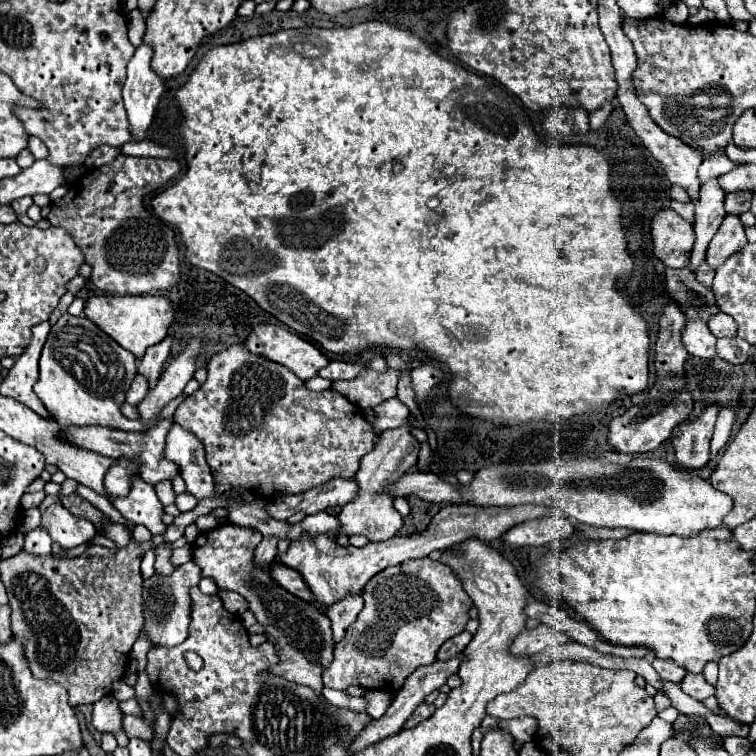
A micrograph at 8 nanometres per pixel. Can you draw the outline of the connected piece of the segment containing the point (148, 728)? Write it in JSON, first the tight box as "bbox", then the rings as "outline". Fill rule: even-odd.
{"bbox":[122,715,152,741],"outline":[[[122,715],[122,727],[128,739],[138,737],[142,741],[152,741],[152,725],[144,717],[136,715]]]}

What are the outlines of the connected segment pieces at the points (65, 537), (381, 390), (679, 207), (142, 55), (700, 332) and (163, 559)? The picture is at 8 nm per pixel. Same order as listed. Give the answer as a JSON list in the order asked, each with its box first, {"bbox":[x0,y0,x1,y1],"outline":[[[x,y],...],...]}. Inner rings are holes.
[{"bbox":[40,495,96,549],"outline":[[[46,495],[40,503],[40,513],[42,527],[46,527],[52,541],[64,549],[76,547],[76,543],[88,543],[96,535],[94,525],[86,519],[70,515],[70,511],[62,507],[58,495]]]},{"bbox":[332,369,398,409],"outline":[[[364,369],[352,381],[334,381],[332,391],[338,391],[350,403],[360,405],[362,409],[374,409],[376,405],[396,397],[398,371],[388,369],[386,373],[378,373],[374,369]]]},{"bbox":[672,201,694,223],"outline":[[[672,201],[672,209],[678,211],[678,215],[682,215],[686,221],[694,223],[694,203],[678,203],[678,201]]]},{"bbox":[122,43,164,141],"outline":[[[142,43],[128,63],[128,79],[122,89],[122,99],[134,141],[146,139],[146,131],[154,121],[154,113],[164,91],[164,81],[150,67],[150,47]]]},{"bbox":[682,319,718,359],"outline":[[[700,319],[694,323],[686,323],[686,327],[682,331],[682,343],[692,357],[714,359],[718,355],[716,353],[716,337],[710,333],[708,325],[702,323]]]},{"bbox":[156,545,174,575],"outline":[[[160,545],[156,549],[156,573],[162,573],[162,575],[170,575],[170,571],[174,571],[174,565],[170,563],[170,549]]]}]

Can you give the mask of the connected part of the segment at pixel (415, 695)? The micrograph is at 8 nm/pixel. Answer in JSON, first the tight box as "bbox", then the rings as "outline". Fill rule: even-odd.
{"bbox":[350,653,466,755],"outline":[[[460,653],[460,655],[456,655],[456,657],[448,659],[448,661],[436,661],[434,665],[422,665],[422,667],[418,667],[418,671],[414,671],[414,673],[406,679],[404,687],[398,691],[398,697],[396,697],[394,703],[388,707],[386,715],[380,717],[380,719],[376,719],[376,721],[372,721],[372,723],[360,733],[360,737],[350,745],[350,753],[354,755],[354,753],[362,751],[364,747],[368,747],[368,745],[372,745],[372,743],[378,743],[378,741],[382,741],[382,739],[386,739],[386,737],[396,735],[396,733],[402,729],[402,725],[406,723],[406,719],[412,715],[412,711],[422,703],[422,699],[424,699],[428,693],[432,693],[432,691],[436,691],[438,687],[442,687],[450,675],[458,673],[460,663],[462,663],[464,659],[466,659],[466,655]]]}

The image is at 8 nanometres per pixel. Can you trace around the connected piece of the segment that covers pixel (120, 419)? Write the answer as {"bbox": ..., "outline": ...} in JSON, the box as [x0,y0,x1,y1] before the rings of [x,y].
{"bbox":[34,313,144,432],"outline":[[[64,313],[50,329],[40,357],[40,379],[34,393],[50,417],[62,425],[98,425],[120,431],[142,432],[144,422],[126,419],[120,413],[126,391],[136,377],[136,359],[90,319]]]}

